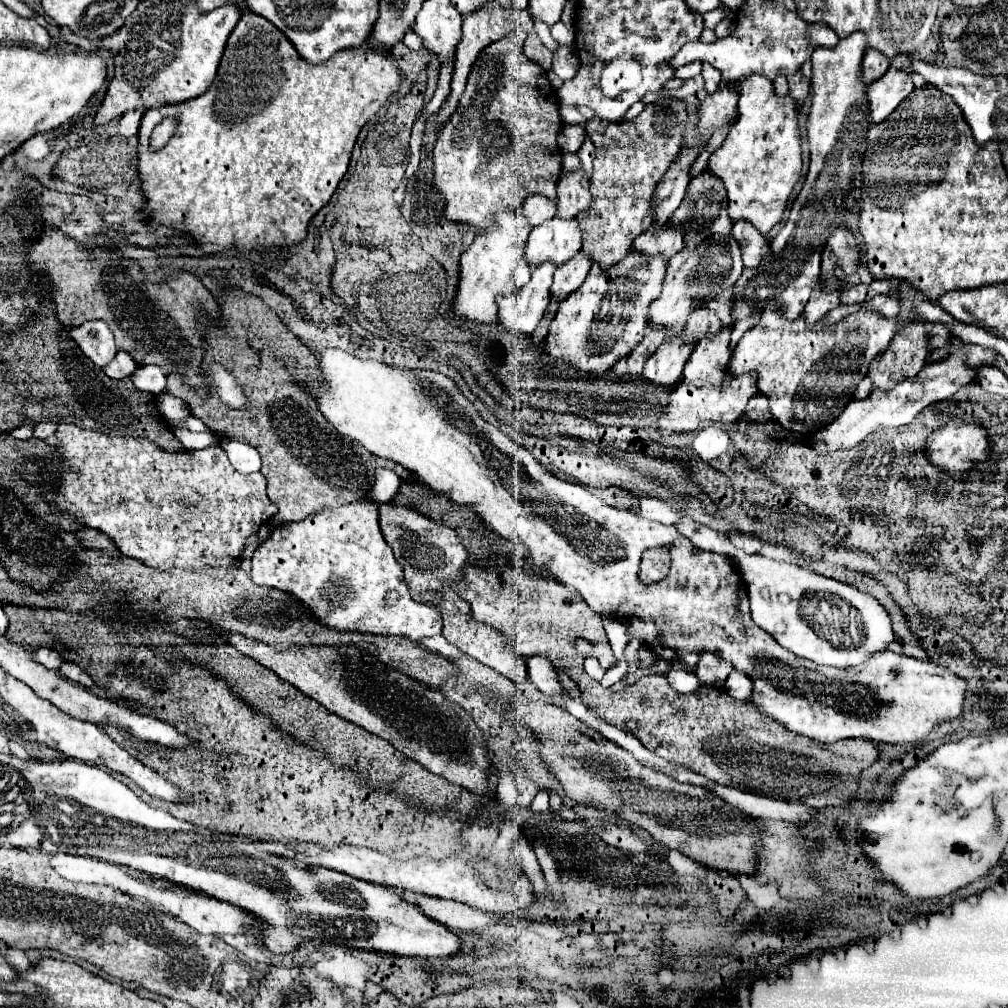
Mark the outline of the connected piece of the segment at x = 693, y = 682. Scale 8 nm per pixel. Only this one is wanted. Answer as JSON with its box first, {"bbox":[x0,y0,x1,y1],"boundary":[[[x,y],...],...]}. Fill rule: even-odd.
{"bbox":[666,668,700,694],"boundary":[[[674,668],[666,674],[666,680],[680,694],[696,692],[696,688],[700,686],[700,680],[696,678],[696,674],[690,674],[690,672],[684,672],[684,670],[674,670]]]}

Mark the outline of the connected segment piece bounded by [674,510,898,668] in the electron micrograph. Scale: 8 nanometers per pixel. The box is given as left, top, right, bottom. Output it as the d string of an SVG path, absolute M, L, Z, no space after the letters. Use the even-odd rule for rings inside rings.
M682 510L674 512L680 518L676 526L678 532L690 538L694 546L738 558L742 578L748 586L752 620L796 656L824 666L850 668L854 664L866 662L866 658L872 658L876 652L884 652L890 648L890 644L898 642L890 614L874 596L834 578L804 570L798 564L778 562L762 554L746 554L744 550L738 550L728 536L692 520Z

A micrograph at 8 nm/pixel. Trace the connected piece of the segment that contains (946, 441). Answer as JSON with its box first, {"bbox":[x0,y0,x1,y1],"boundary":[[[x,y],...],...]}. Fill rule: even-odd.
{"bbox":[926,420,986,478],"boundary":[[[952,420],[928,438],[926,450],[934,466],[946,468],[952,478],[962,478],[962,474],[974,468],[976,462],[986,460],[986,430],[976,424]]]}

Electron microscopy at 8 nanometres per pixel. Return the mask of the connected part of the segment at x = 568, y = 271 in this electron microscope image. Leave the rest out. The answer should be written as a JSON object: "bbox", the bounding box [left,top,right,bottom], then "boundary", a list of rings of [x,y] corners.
{"bbox":[552,250,590,298],"boundary":[[[578,250],[578,256],[570,258],[566,266],[558,266],[554,272],[554,282],[552,282],[552,298],[566,298],[570,292],[578,290],[578,286],[584,282],[586,274],[590,270],[590,258]]]}

